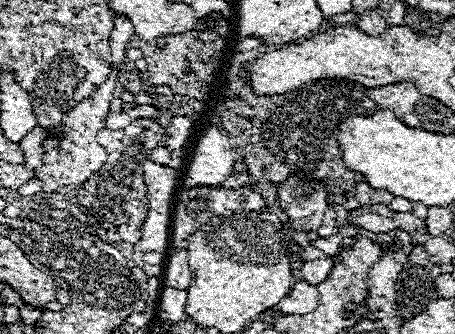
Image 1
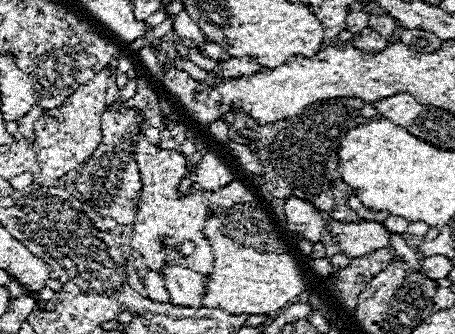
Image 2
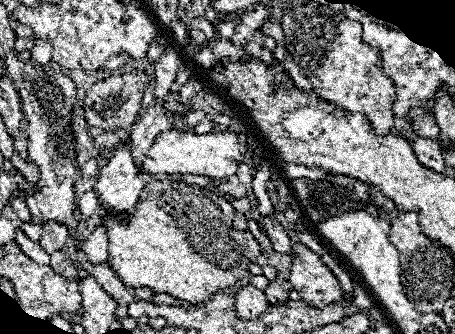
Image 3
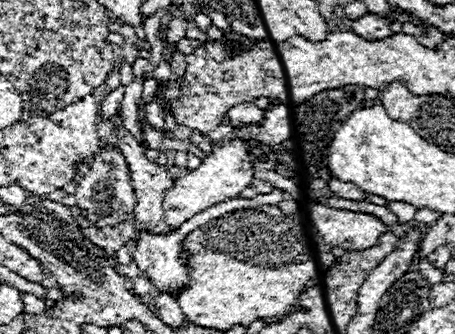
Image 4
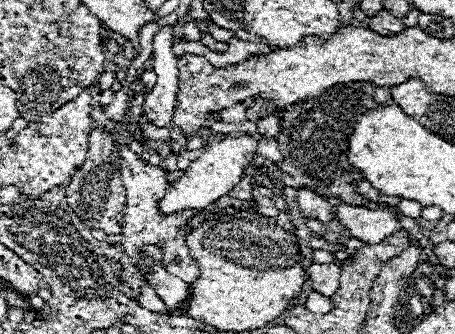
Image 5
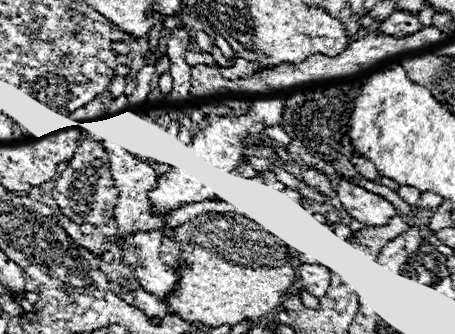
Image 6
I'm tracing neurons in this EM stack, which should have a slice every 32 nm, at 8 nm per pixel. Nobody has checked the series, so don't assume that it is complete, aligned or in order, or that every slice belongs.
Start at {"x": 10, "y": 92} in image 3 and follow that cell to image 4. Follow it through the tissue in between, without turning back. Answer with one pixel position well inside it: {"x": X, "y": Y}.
{"x": 14, "y": 258}

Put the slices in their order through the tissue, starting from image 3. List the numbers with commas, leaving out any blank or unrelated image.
3, 4, 6, 5, 2, 1

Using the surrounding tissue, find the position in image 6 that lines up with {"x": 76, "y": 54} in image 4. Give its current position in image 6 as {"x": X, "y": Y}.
{"x": 75, "y": 64}

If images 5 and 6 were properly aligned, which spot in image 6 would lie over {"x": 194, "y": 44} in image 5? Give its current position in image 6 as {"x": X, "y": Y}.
{"x": 207, "y": 57}

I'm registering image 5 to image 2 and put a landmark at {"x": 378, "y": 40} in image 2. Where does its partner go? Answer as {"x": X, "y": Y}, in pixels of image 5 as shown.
{"x": 394, "y": 23}

